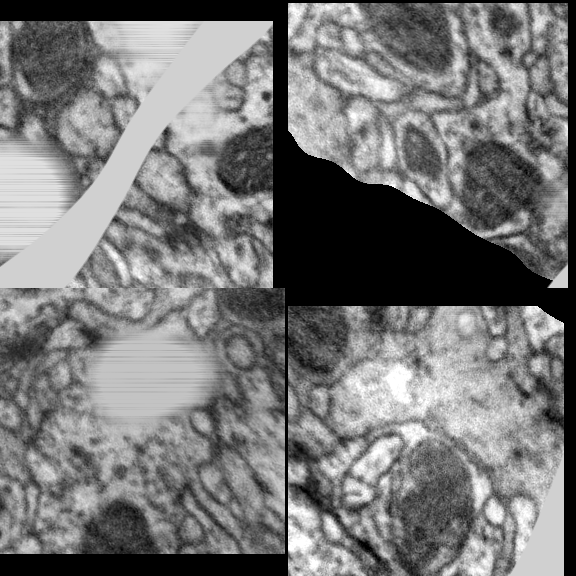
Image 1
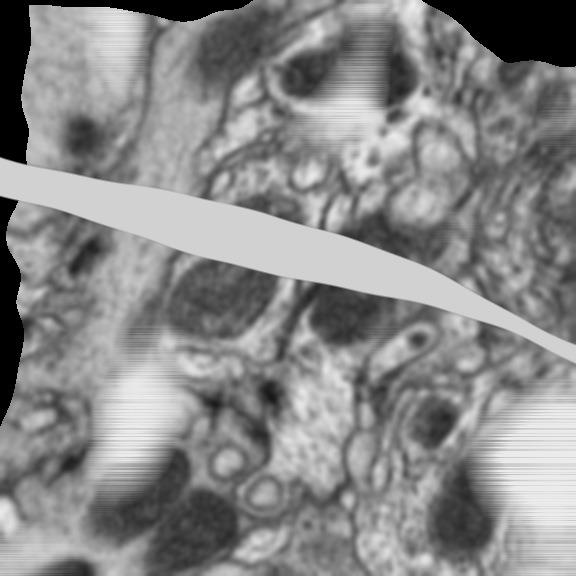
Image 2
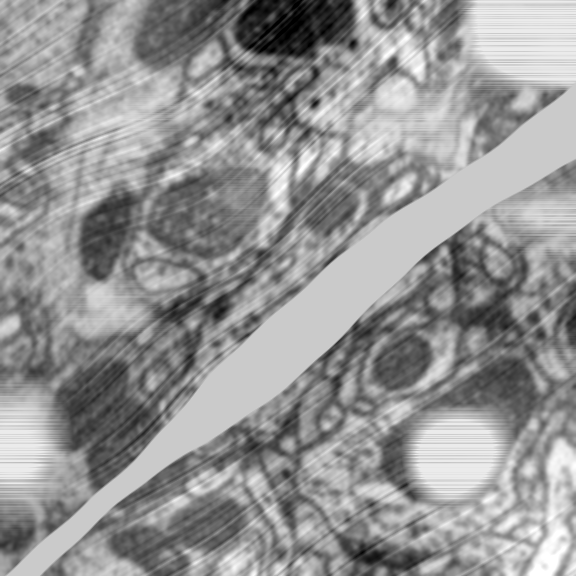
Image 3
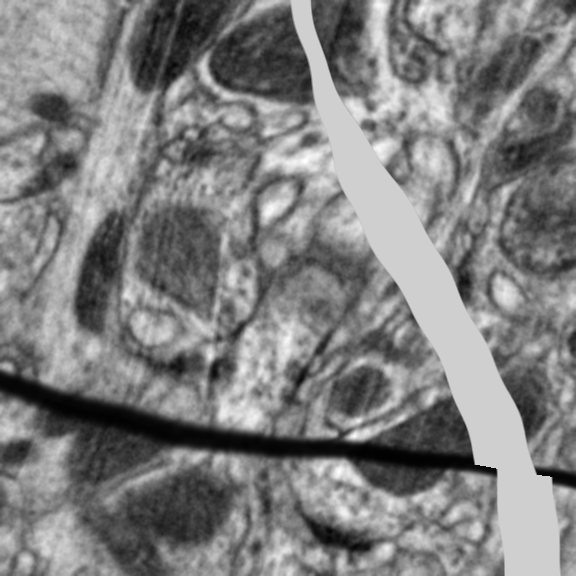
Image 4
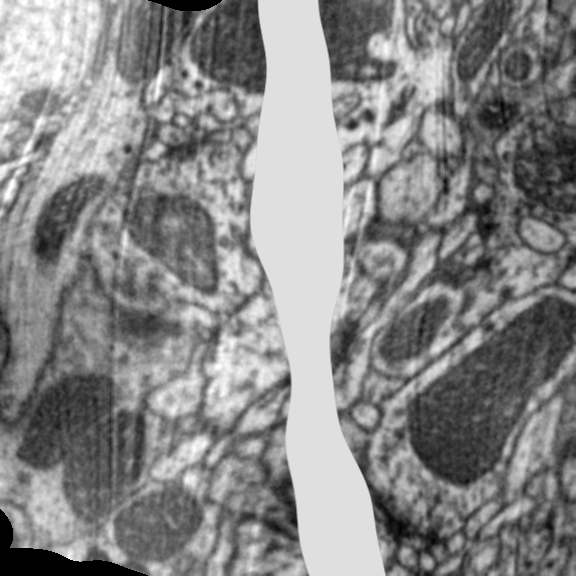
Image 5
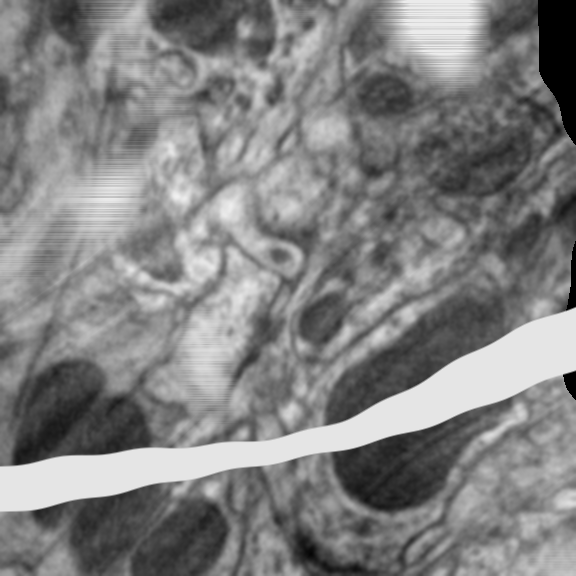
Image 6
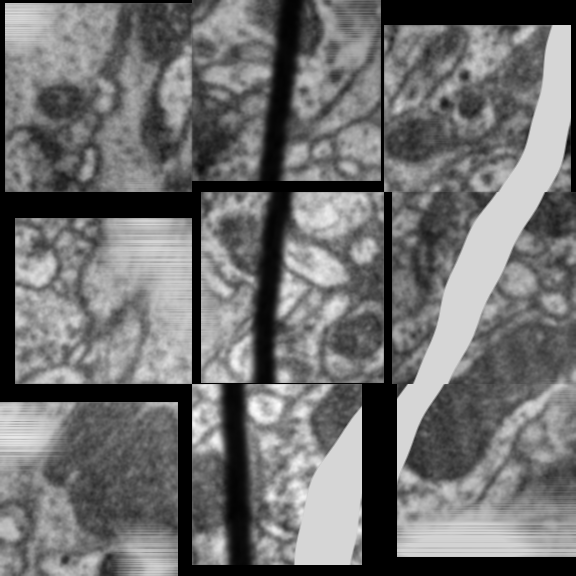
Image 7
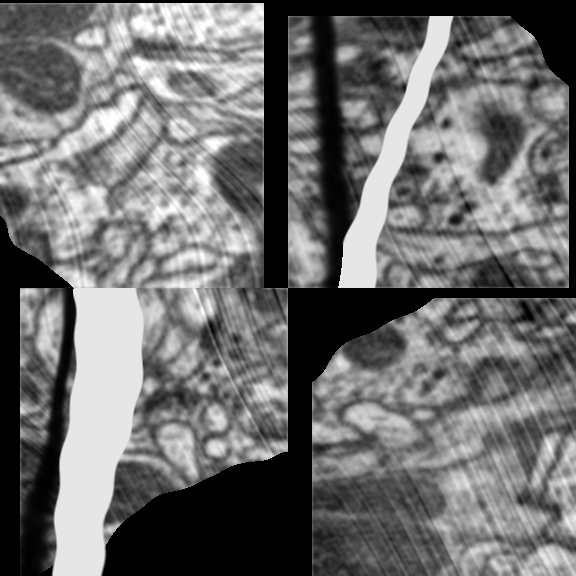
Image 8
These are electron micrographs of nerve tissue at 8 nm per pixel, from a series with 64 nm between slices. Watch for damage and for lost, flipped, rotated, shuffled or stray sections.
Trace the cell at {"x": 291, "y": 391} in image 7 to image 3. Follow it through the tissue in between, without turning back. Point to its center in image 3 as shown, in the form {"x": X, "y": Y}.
{"x": 346, "y": 396}

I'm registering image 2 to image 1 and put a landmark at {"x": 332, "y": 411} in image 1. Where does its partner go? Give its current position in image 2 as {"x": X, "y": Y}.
{"x": 200, "y": 424}

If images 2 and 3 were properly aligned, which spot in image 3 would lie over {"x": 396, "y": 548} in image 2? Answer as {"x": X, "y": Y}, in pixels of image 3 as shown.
{"x": 347, "y": 478}

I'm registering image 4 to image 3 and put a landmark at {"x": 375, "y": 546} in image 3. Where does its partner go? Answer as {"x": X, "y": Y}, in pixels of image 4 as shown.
{"x": 340, "y": 529}

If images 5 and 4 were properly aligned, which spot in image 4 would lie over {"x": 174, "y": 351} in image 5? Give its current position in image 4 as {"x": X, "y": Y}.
{"x": 181, "y": 388}

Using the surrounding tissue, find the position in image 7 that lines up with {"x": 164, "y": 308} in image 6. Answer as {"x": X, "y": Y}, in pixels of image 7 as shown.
{"x": 239, "y": 302}

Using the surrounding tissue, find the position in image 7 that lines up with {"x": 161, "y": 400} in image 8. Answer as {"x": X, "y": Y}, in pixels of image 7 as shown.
{"x": 428, "y": 255}

